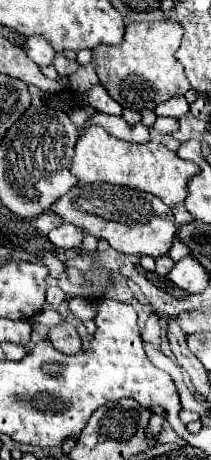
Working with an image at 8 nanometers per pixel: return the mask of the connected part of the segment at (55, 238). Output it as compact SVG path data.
M68 222L54 228L48 234L48 238L58 248L80 248L82 246L82 230L76 228L74 224L68 224Z

